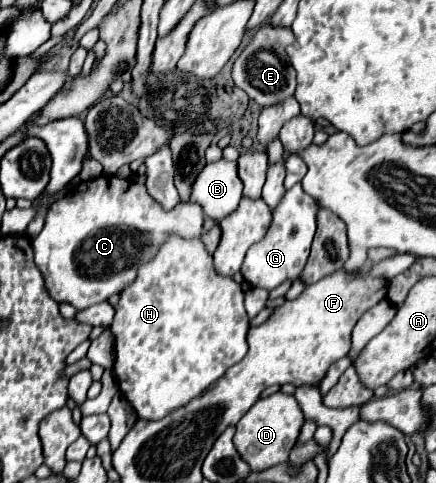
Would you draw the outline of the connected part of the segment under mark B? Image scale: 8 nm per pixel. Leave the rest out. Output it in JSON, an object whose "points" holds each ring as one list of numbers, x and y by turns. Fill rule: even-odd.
{"points":[[215,161,207,163,193,183,189,203,197,203,203,215,219,223,223,217,231,215,241,201,241,179,237,175,237,163]]}

